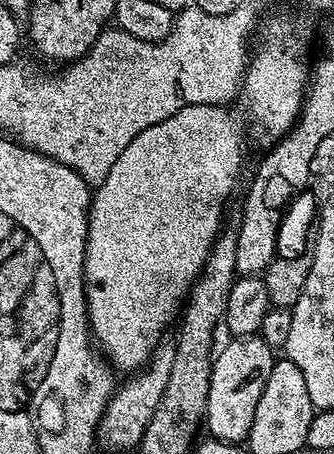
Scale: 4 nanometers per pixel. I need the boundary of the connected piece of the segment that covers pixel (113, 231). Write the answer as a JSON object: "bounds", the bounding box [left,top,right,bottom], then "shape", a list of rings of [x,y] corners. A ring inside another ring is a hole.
{"bounds":[83,104,243,374],"shape":[[[218,104],[185,106],[177,110],[177,114],[165,118],[165,122],[157,122],[157,126],[141,130],[141,134],[137,134],[137,138],[133,138],[133,142],[125,146],[125,154],[121,154],[121,158],[113,162],[107,177],[94,189],[87,213],[87,248],[83,251],[83,292],[87,295],[87,322],[94,343],[101,349],[106,363],[116,373],[134,374],[150,360],[151,353],[155,351],[159,341],[164,339],[166,332],[163,331],[170,326],[171,319],[180,315],[181,302],[186,301],[192,284],[199,277],[199,271],[205,266],[216,236],[224,227],[223,203],[230,198],[231,191],[239,180],[239,171],[243,168],[243,132],[227,110]]]}

